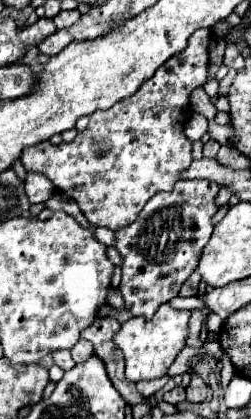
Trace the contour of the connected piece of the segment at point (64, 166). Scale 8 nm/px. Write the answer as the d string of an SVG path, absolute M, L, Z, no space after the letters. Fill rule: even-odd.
M199 29L191 35L187 49L183 49L175 59L167 59L159 71L135 95L115 103L107 111L95 111L89 117L89 125L81 131L71 143L53 145L49 141L27 147L21 155L21 163L29 173L43 173L51 179L51 183L61 189L65 195L79 203L79 209L87 217L91 225L107 227L117 231L127 223L133 223L143 205L159 191L171 191L175 181L179 181L179 173L191 165L191 141L183 133L183 123L189 113L189 95L195 87L205 85L209 75L209 29Z

